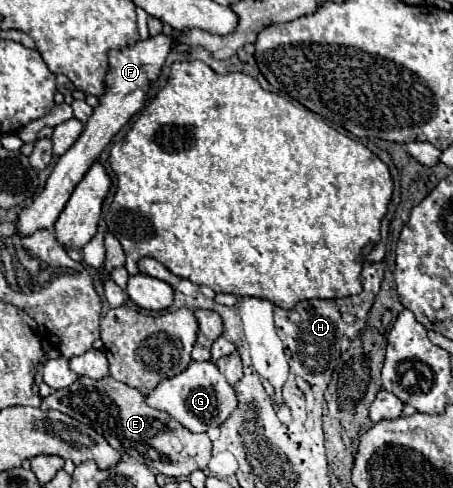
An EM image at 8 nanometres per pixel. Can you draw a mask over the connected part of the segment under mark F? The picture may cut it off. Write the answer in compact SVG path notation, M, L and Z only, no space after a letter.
M160 33L156 37L150 37L148 41L138 41L134 47L130 47L126 51L110 51L110 73L106 77L108 89L100 97L100 105L94 109L94 115L90 117L90 121L84 127L78 141L58 159L58 163L56 163L54 171L50 173L42 193L32 201L30 207L24 207L18 213L16 233L20 237L28 237L38 229L52 229L54 227L54 223L56 223L58 215L62 213L64 205L68 203L74 187L82 181L82 177L92 167L92 163L98 159L102 149L112 141L112 137L120 131L120 127L124 123L128 123L128 119L132 115L136 115L140 111L140 107L144 105L144 99L148 97L148 87L152 85L154 79L158 79L160 67L166 61L168 49L174 43L176 43L174 39Z

